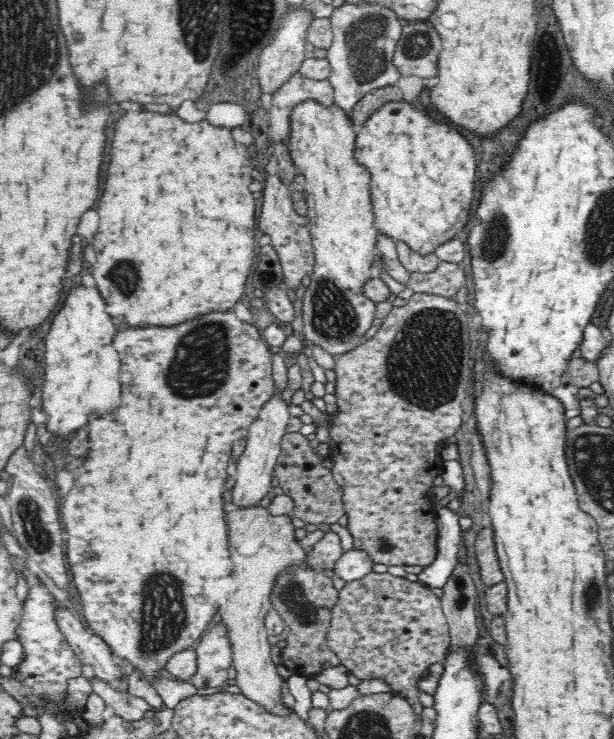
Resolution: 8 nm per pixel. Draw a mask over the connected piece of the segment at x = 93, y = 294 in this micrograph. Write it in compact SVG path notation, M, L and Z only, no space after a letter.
M74 286L66 294L62 308L52 318L50 330L46 334L46 372L44 372L44 386L42 388L42 407L49 414L46 424L47 435L60 437L70 434L82 426L86 426L90 414L114 414L116 406L120 406L120 382L118 382L118 368L120 356L114 348L106 348L112 344L116 336L116 326L112 324L112 316L106 314L106 302L100 296L96 286Z

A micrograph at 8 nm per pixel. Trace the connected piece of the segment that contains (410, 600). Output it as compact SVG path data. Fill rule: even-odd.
M370 572L362 579L346 583L339 591L337 603L332 607L327 642L327 647L351 674L360 680L383 680L392 691L411 702L418 715L423 709L419 699L418 681L428 673L429 666L436 662L442 663L451 648L449 626L441 599L415 578L397 578L388 572Z

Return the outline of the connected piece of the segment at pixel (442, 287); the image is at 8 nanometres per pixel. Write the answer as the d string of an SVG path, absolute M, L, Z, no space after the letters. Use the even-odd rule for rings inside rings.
M440 261L432 272L411 272L406 284L415 293L436 294L454 298L466 285L466 274L459 263Z

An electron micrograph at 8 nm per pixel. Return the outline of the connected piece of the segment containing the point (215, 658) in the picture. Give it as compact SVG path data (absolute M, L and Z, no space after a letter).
M223 621L201 638L200 644L196 646L196 655L197 671L189 681L197 690L225 685L228 680L226 670L233 665L233 659L227 626Z

